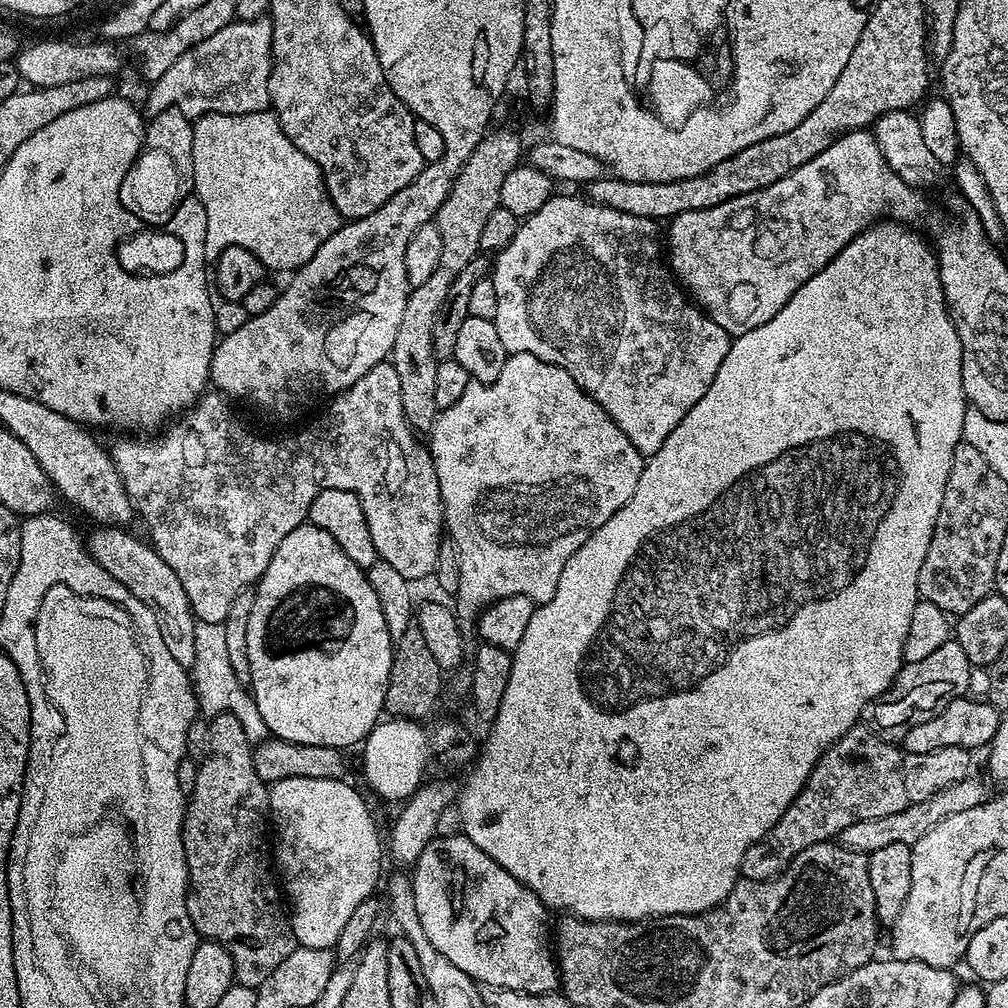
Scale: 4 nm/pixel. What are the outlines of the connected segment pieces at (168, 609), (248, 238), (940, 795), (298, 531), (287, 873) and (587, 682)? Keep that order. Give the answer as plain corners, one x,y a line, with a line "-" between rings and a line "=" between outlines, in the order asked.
120,526
93,527
92,537
86,540
88,553
106,570
106,574
114,574
138,602
151,608
156,614
156,621
160,627
158,639
166,642
174,662
178,666
191,669
194,662
194,630
197,618
192,612
190,602
186,598
186,590
182,590
182,582
178,582
178,574
170,570
170,566
154,551
147,539
135,536
=
271,110
255,112
254,114
208,112
205,116
195,117
192,129
194,130
193,189
195,199
200,200
202,210
206,210
204,254
209,261
215,262
219,258
220,252
230,246
242,246
246,250
250,250
250,254
257,256
264,264
265,269
272,271
273,268
276,272
288,274
302,267
306,262
310,262
310,258
314,258
318,246
322,246
322,242
326,242
326,238
330,238
330,234
334,234
340,229
342,217
332,199
328,197
328,191
324,185
324,173
310,158
306,158
306,154
302,154
302,150
298,150
298,146
294,146
294,142
290,142
290,138
286,138
275,112
=
969,778
954,782
922,802
908,803
905,808
898,810
898,814
886,814
886,818
866,818
862,822
854,822
854,826
846,826
846,830
840,832
838,840
844,847
865,854
879,850
882,846
891,846
894,842
914,845
918,838
922,838
922,834
934,830
934,826
938,826
942,818
950,814
962,814
962,810
974,810
974,806
984,803
985,799
982,781
=
307,522
290,530
290,534
282,538
278,550
274,550
274,558
270,558
270,566
266,566
266,570
254,585
254,610
250,610
250,622
246,626
246,654
250,654
252,675
250,691
256,700
258,714
262,714
262,722
266,722
269,733
277,740
306,746
330,746
347,750
351,744
359,745
382,719
393,647
394,641
390,630
386,630
386,618
382,615
378,594
374,594
374,586
370,586
367,571
350,562
350,558
342,554
342,546
338,546
338,542
334,542
334,538
326,534
326,530
=
295,776
294,778
275,781
269,787
270,824
274,829
274,864
278,869
278,876
282,881
282,888
286,893
287,899
288,896
292,899
292,908
290,904
292,933
297,945
301,948
335,949
338,942
338,934
342,934
342,926
346,926
346,921
350,918
350,914
354,914
354,909
358,907
358,902
362,902
366,897
373,895
377,891
375,889
376,883
380,880
380,832
376,829
376,820
371,816
370,810
361,794
345,782
343,779
298,778
=
877,222
877,223
875,223
875,224
873,224
873,225
872,225
872,227
871,227
871,228
867,228
867,230
866,230
866,231
864,231
864,232
861,232
861,233
860,233
860,235
859,235
859,236
855,236
855,238
854,238
854,239
852,239
852,240
851,240
851,241
850,241
850,242
849,242
849,244
847,244
847,245
846,245
846,247
845,247
845,248
843,248
843,250
842,250
842,251
840,251
840,253
838,253
838,254
837,254
837,256
836,256
836,257
835,257
835,258
833,258
833,260
832,260
832,261
830,261
830,262
829,262
829,263
828,263
828,265
827,265
827,266
826,266
826,267
825,267
825,268
823,268
823,269
822,269
822,270
818,270
818,274
814,274
814,275
813,275
813,276
812,276
812,277
811,277
811,278
810,278
810,282
806,282
806,283
805,283
805,284
804,284
804,285
803,285
803,286
802,286
802,287
800,287
800,289
799,289
799,290
798,290
798,291
797,291
797,292
795,292
795,293
794,293
794,294
793,294
793,295
792,295
792,297
791,297
791,298
790,298
790,302
786,302
786,306
782,306
782,310
778,310
778,314
774,314
774,318
770,318
770,322
762,322
762,326
754,326
754,330
746,330
746,334
742,334
742,335
741,335
741,336
737,336
737,337
735,337
735,339
733,339
733,340
732,340
732,341
731,341
731,343
729,343
729,345
728,345
728,353
727,353
727,354
726,354
726,358
722,358
722,366
718,366
718,374
714,374
714,382
710,382
710,386
709,386
709,388
708,388
708,389
706,389
706,394
702,394
702,398
698,398
698,402
694,402
694,406
690,406
690,410
689,410
689,411
688,411
688,413
687,413
687,414
686,414
686,418
682,418
682,422
678,422
678,426
674,426
674,430
670,430
670,438
666,438
666,442
662,442
662,446
658,446
658,450
657,450
657,451
656,451
656,453
655,453
655,454
654,454
654,455
652,455
652,456
649,456
649,457
647,457
647,459
645,459
645,462
644,462
644,469
643,469
643,470
642,470
642,478
638,478
638,487
637,487
637,488
636,488
636,489
635,489
635,490
634,490
634,494
633,494
633,495
632,495
632,497
631,497
631,498
630,498
630,502
626,502
626,506
622,506
622,510
618,510
618,514
614,514
614,515
613,515
613,516
611,516
611,517
610,517
610,518
606,518
606,522
602,522
602,526
598,526
598,530
594,530
594,534
590,534
590,538
589,538
589,539
588,539
588,540
587,540
587,541
586,541
586,542
582,542
582,546
578,546
578,550
574,550
574,554
573,554
573,555
572,555
572,557
571,557
571,558
570,558
570,562
566,562
566,566
565,566
565,568
564,568
564,569
562,569
562,578
558,578
558,590
554,590
554,598
550,598
550,602
546,602
546,603
545,603
545,604
541,604
541,605
539,605
539,606
536,606
536,607
533,607
533,609
532,609
532,617
531,617
531,618
530,618
530,622
529,622
529,623
528,623
528,625
527,625
527,626
526,626
526,630
525,630
525,631
524,631
524,633
523,633
523,634
522,634
522,642
518,642
518,646
517,646
517,647
516,647
516,649
515,649
515,650
514,650
514,651
513,651
513,652
512,652
512,665
511,665
511,666
510,666
510,682
506,682
506,694
502,694
502,702
501,702
501,703
500,703
500,705
499,705
499,706
498,706
498,714
497,714
497,715
496,715
496,717
494,717
494,719
493,719
493,720
491,720
491,721
490,721
490,727
489,727
489,728
492,728
492,729
490,729
490,730
489,730
489,732
488,732
488,737
486,737
486,738
485,738
485,740
484,740
484,744
483,744
483,740
482,740
482,743
481,743
481,744
480,744
480,745
479,745
479,748
478,748
478,755
477,755
477,757
476,757
476,759
475,759
475,761
474,761
474,763
473,763
473,764
472,764
472,765
471,765
471,768
470,768
470,771
472,771
472,773
470,773
470,774
469,774
469,776
468,776
468,781
466,781
466,782
465,782
465,784
464,784
464,788
463,788
463,784
462,784
462,787
461,787
461,788
460,788
460,789
459,789
459,792
458,792
458,803
459,803
459,805
460,805
460,827
461,827
461,829
462,829
462,832
463,832
463,835
465,835
465,836
468,836
468,837
469,837
469,838
470,838
470,842
474,842
474,846
478,846
478,850
482,850
482,854
486,854
486,855
487,855
487,856
489,856
489,857
490,857
490,858
494,858
494,862
498,862
498,866
502,866
502,870
506,870
506,871
507,871
507,872
509,872
509,873
510,873
510,874
514,874
514,878
518,878
518,882
522,882
522,883
523,883
523,884
525,884
525,885
526,885
526,887
527,887
527,888
529,888
529,890
530,890
530,891
531,891
531,892
532,892
532,893
533,893
533,894
534,894
534,895
536,895
536,896
537,896
537,897
538,897
538,899
539,899
539,900
541,900
541,902
542,902
542,903
543,903
543,904
544,904
544,905
546,905
546,906
547,906
547,907
548,907
548,908
549,908
549,909
552,909
552,910
555,910
555,908
561,908
561,909
560,909
560,910
559,910
559,911
560,911
560,912
561,912
561,913
564,913
564,914
571,914
571,915
574,915
574,916
579,916
579,917
580,917
580,919
581,919
581,920
623,920
623,921
625,921
625,922
643,922
643,921
645,921
645,920
650,920
650,919
653,919
653,918
655,918
655,917
658,917
658,916
695,916
695,915
696,915
696,913
698,913
698,912
706,912
706,911
708,911
708,909
709,909
709,908
714,908
714,907
716,907
716,905
717,905
717,904
720,904
720,903
722,903
722,901
723,901
723,900
725,900
725,898
726,898
726,897
728,897
728,895
729,895
729,894
730,894
730,890
731,890
731,889
732,889
732,888
733,888
733,887
734,887
734,885
735,885
735,884
736,884
736,882
737,882
737,880
739,880
739,879
741,879
741,875
740,875
740,867
741,867
741,866
742,866
742,854
746,854
746,850
750,850
750,846
751,846
751,845
752,845
752,844
759,844
759,843
761,843
761,841
763,841
763,840
764,840
764,839
765,839
765,837
767,837
767,834
768,834
768,832
769,832
769,831
770,831
770,829
772,829
772,827
773,827
773,826
774,826
774,825
776,825
776,823
777,823
777,822
778,822
778,818
782,818
782,814
786,814
786,810
787,810
787,809
788,809
788,807
790,807
790,805
792,805
792,803
793,803
793,802
794,802
794,798
798,798
798,794
799,794
799,793
800,793
800,791
801,791
801,790
803,790
803,789
804,789
804,784
805,784
805,783
806,783
806,782
807,782
807,781
808,781
808,779
809,779
809,778
810,778
810,774
811,774
811,773
812,773
812,771
813,771
813,770
814,770
814,766
815,766
815,765
816,765
816,763
817,763
817,762
819,762
819,760
820,760
820,755
821,755
821,754
822,754
822,753
823,753
823,752
825,752
825,750
826,750
826,749
828,749
828,748
829,748
829,747
830,747
830,745
831,745
831,744
833,744
833,743
834,743
834,742
838,742
838,738
842,738
842,734
846,734
846,733
847,733
847,732
848,732
848,731
850,731
850,730
851,730
851,728
855,728
855,727
857,727
857,724
858,724
858,721
859,721
859,720
856,720
856,719
858,719
858,718
859,718
859,716
860,716
860,719
861,719
861,717
863,717
863,716
864,716
864,715
865,715
865,712
866,712
866,709
867,709
867,707
868,707
868,705
869,705
869,704
871,704
871,703
872,703
872,701
874,701
874,700
877,700
877,699
878,699
878,697
879,697
879,696
880,696
880,695
882,695
882,693
883,693
883,692
885,692
885,690
887,690
887,688
888,688
888,687
890,687
890,686
891,686
891,684
892,684
892,683
893,683
893,682
894,682
894,678
895,678
895,677
896,677
896,675
897,675
897,674
899,674
899,672
900,672
900,669
901,669
901,667
902,667
902,665
903,665
903,664
904,664
904,643
905,643
905,642
906,642
906,630
910,630
910,618
914,618
914,606
915,606
915,605
916,605
916,601
917,601
917,600
919,600
919,599
920,599
920,591
919,591
919,590
918,590
918,570
922,570
922,558
926,558
926,549
927,549
927,548
929,548
929,547
930,547
930,538
931,538
931,537
932,537
932,531
933,531
933,530
934,530
934,522
935,522
935,521
936,521
936,519
937,519
937,518
938,518
938,510
939,510
939,509
940,509
940,503
941,503
941,502
942,502
942,494
943,494
943,493
944,493
944,491
945,491
945,490
946,490
946,478
950,478
950,462
951,462
951,461
952,461
952,459
953,459
953,458
954,458
954,450
955,450
955,449
956,449
956,448
957,448
957,446
959,446
959,444
960,444
960,443
962,443
962,437
961,437
961,435
960,435
960,431
961,431
961,430
962,430
962,422
963,422
963,421
964,421
964,410
965,410
965,407
966,407
966,397
965,397
965,394
964,394
964,387
963,387
963,386
962,386
962,342
958,342
958,330
957,330
957,329
956,329
956,327
955,327
955,326
954,326
954,322
953,322
953,321
952,321
952,319
951,319
951,318
950,318
950,314
949,314
949,313
948,313
948,308
947,308
947,306
945,306
945,305
944,305
944,291
943,291
943,290
942,290
942,282
941,282
941,281
940,281
940,267
939,267
939,266
938,266
938,262
937,262
937,261
936,261
936,254
935,254
935,251
934,251
934,248
933,248
933,245
932,245
932,244
931,244
931,243
929,243
929,241
928,241
928,244
927,244
927,242
926,242
926,241
924,241
924,240
923,240
923,238
922,238
922,237
920,237
920,236
919,236
919,234
918,234
918,233
916,233
916,232
915,232
915,231
916,231
916,230
917,230
917,229
916,229
916,228
915,228
915,227
912,227
912,226
909,226
909,225
907,225
907,224
905,224
905,223
903,223
903,222

